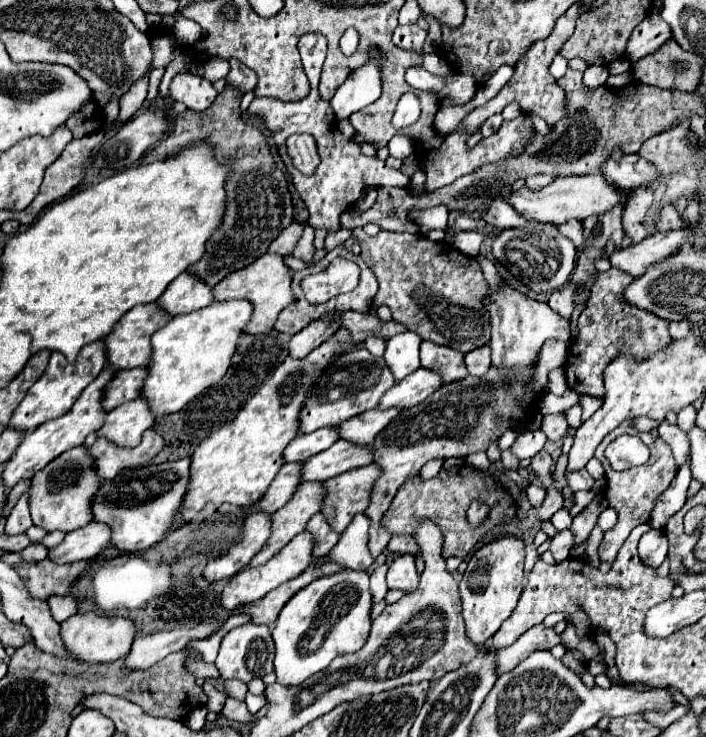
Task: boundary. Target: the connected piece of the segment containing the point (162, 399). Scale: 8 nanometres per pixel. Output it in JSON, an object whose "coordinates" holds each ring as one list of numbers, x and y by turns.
{"coordinates":[[244,299,222,303,214,301,202,311,170,319,152,335,152,355,146,365,148,375,144,379,140,397,148,401,148,407,156,417,180,411,204,389,224,377,224,371,230,367,232,351,236,349,236,339,242,335,242,327,248,323,250,315,252,305]]}

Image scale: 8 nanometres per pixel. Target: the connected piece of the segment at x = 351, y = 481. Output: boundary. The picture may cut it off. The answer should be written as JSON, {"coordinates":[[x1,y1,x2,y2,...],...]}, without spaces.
{"coordinates":[[372,463,324,481,326,495,320,513,334,531,342,533,356,513,366,511,376,477,380,477,380,467]]}

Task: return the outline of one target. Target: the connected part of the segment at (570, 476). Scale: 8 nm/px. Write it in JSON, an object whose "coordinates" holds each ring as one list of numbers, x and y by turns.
{"coordinates":[[586,469,566,471,566,481,568,481,568,487,572,491,576,491,576,489,594,489,594,477]]}

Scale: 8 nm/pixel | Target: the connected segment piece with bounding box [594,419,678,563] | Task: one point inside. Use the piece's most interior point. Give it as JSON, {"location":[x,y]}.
{"location":[632,493]}

